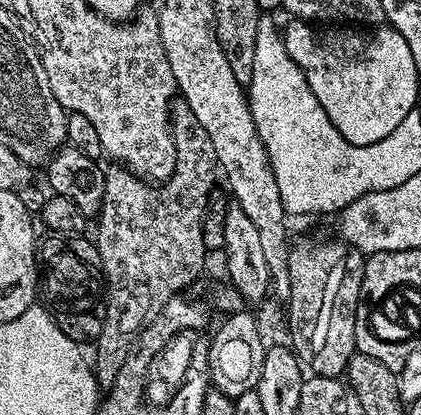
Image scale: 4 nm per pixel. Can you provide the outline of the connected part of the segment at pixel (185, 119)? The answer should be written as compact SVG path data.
M182 100L172 101L171 104L171 133L175 135L175 170L171 177L162 184L148 184L141 180L136 174L130 170L115 164L106 171L107 183L103 186L103 204L97 215L99 221L99 231L93 234L95 247L99 249L101 256L101 264L103 265L103 275L107 277L107 319L103 322L101 328L101 336L96 338L93 343L95 349L95 358L93 354L93 369L95 371L95 380L100 387L106 388L113 384L113 380L117 380L117 372L121 372L121 368L125 365L125 359L129 357L131 345L141 336L141 332L151 321L157 316L157 312L161 312L161 308L165 308L165 304L169 304L169 300L176 296L182 295L183 290L199 273L203 270L203 261L209 258L209 251L205 248L205 240L203 239L203 217L207 211L207 197L211 195L212 190L216 189L215 174L217 178L217 163L215 153L213 152L213 140L209 140L209 132L205 132L205 128L201 128L201 123L197 121L197 116L193 116L193 112L189 108L189 104Z

